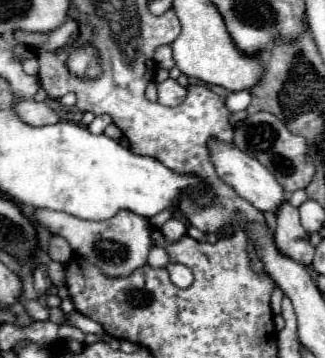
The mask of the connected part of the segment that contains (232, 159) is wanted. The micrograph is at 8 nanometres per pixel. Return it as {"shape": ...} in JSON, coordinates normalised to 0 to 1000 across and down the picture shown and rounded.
{"shape":[[[671,388],[640,394],[640,422],[646,422],[646,450],[665,466],[671,494],[695,517],[708,517],[745,556],[757,556],[800,589],[849,589],[880,561],[880,550],[886,550],[880,534],[862,522],[862,511],[843,500],[843,489],[831,489],[831,478],[818,478],[818,466],[806,466],[806,455],[794,455],[794,444],[757,433],[751,422],[732,422],[732,411],[720,411],[714,399],[683,399]]]}

